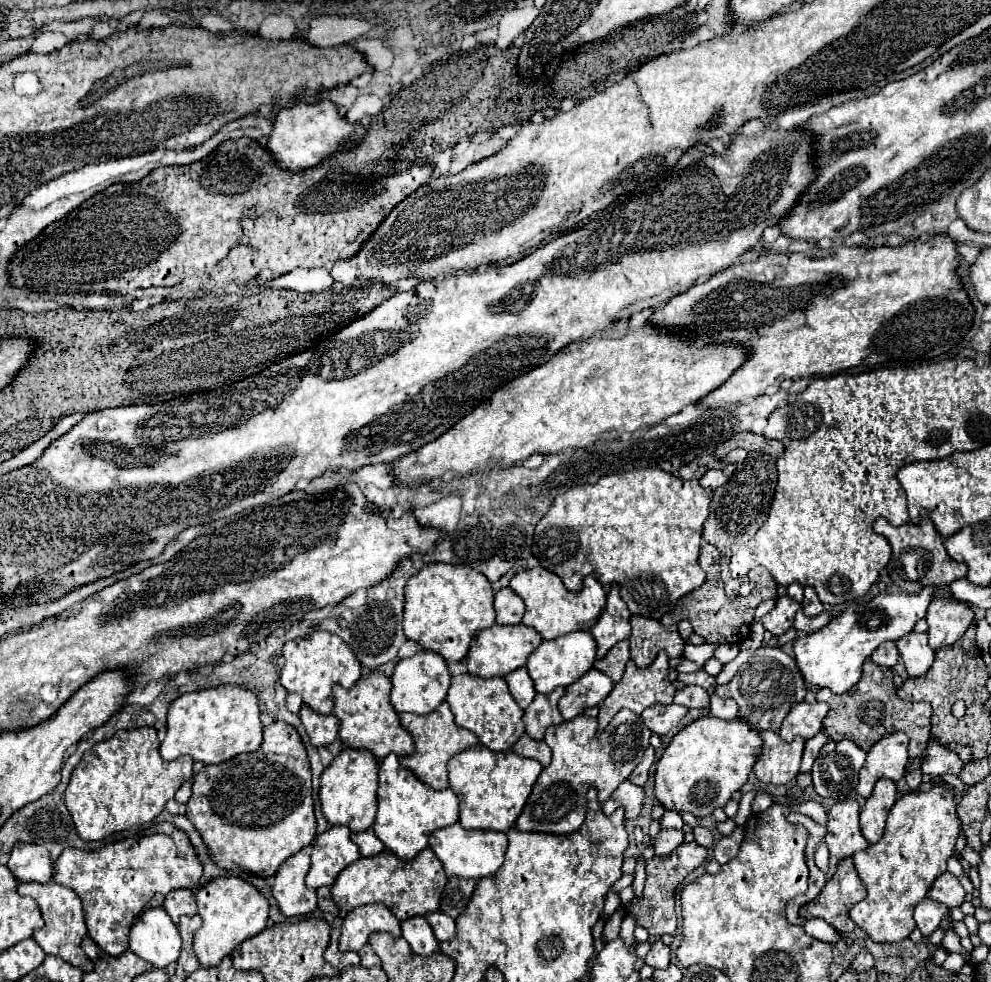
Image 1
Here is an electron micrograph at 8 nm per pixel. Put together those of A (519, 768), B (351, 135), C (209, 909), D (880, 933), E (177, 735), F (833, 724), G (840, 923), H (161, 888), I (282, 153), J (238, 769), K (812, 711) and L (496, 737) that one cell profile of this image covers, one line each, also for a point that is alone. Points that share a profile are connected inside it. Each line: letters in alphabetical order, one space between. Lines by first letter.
A
B I
C
D
E
F
G
H
J
K
L

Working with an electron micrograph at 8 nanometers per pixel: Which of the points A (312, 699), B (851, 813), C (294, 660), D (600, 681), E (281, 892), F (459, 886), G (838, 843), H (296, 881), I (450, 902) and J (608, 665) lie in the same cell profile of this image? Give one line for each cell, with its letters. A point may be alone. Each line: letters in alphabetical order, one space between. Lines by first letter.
A C
B G
D
E H
F I
J

